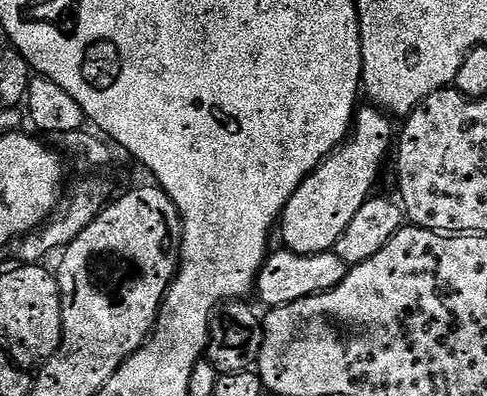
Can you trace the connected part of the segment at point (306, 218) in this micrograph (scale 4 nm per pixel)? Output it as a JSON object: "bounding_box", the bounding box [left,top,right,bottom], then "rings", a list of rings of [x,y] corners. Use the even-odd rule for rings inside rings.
{"bounding_box":[281,104,396,254],"rings":[[[373,104],[363,105],[355,113],[352,133],[334,153],[296,188],[292,200],[282,209],[281,245],[297,254],[325,254],[333,251],[336,240],[344,236],[344,228],[352,224],[356,212],[375,193],[378,172],[386,153],[391,153],[392,139],[396,134],[391,115]]]}

